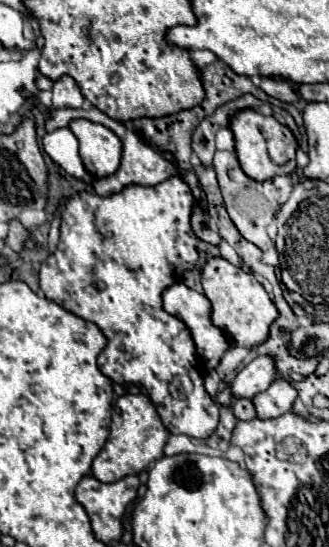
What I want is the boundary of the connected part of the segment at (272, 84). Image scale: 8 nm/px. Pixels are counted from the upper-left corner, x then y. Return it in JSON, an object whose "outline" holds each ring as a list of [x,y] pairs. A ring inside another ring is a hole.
{"outline":[[[261,77],[259,87],[261,87],[269,97],[275,97],[275,99],[279,99],[279,101],[285,101],[285,103],[295,103],[295,101],[299,101],[299,97],[297,97],[297,85],[295,85],[295,83],[287,83],[287,79]]]}

